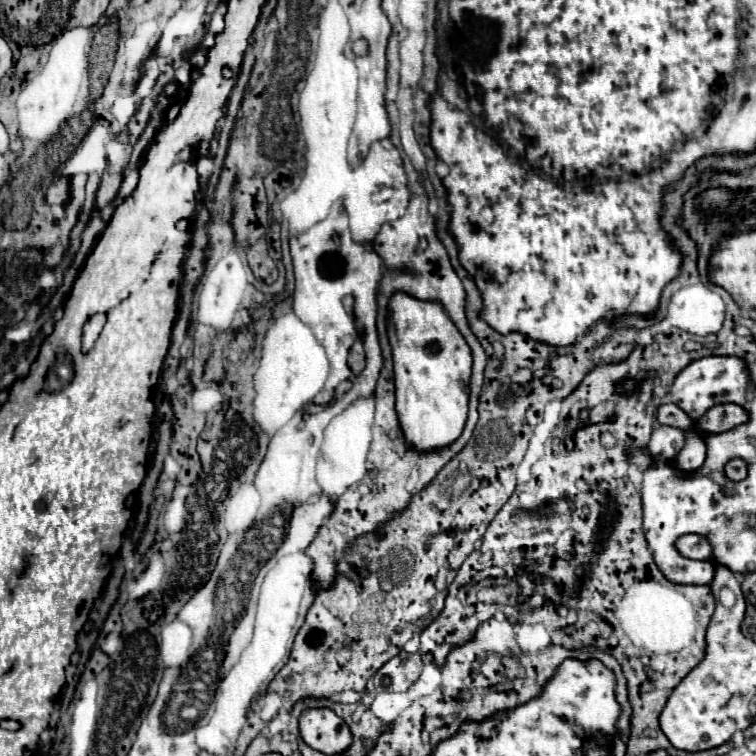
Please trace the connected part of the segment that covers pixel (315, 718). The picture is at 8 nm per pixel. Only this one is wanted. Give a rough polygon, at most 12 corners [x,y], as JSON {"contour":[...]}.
{"contour":[[331,709],[299,717],[303,741],[325,753],[351,745],[349,727]]}

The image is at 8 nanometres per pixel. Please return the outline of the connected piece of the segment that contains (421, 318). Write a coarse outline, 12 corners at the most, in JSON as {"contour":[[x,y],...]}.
{"contour":[[393,293],[401,431],[417,451],[467,419],[471,353],[439,301]]}

